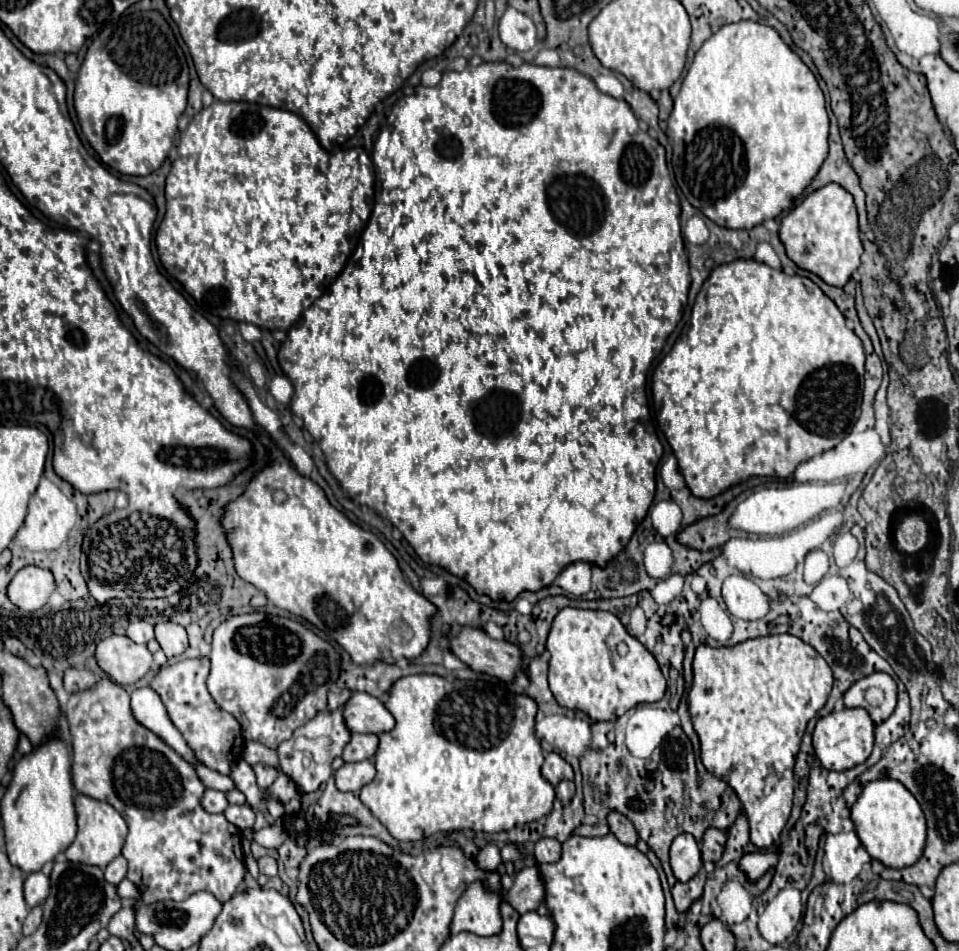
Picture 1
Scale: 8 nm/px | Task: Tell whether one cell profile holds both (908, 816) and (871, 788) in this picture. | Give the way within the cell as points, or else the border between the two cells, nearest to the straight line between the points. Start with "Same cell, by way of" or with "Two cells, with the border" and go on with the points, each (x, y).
Same cell, by way of (889, 800)

